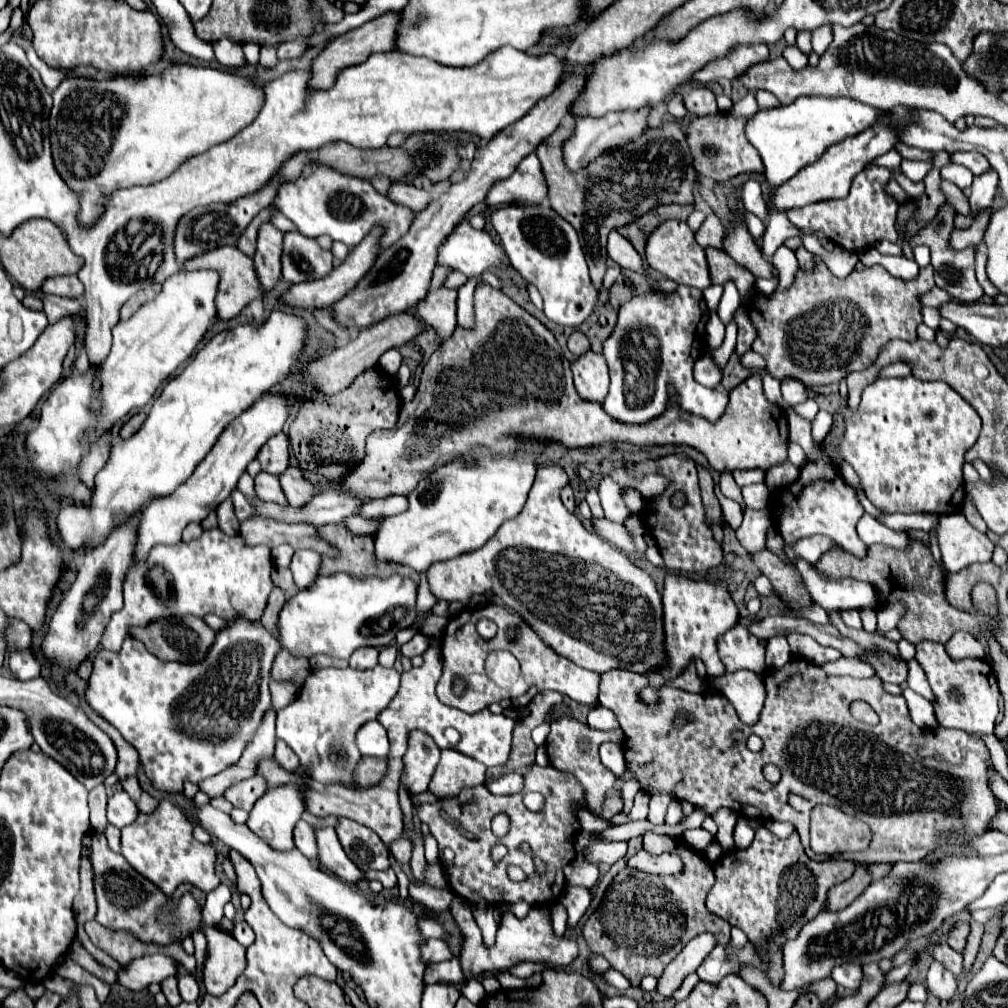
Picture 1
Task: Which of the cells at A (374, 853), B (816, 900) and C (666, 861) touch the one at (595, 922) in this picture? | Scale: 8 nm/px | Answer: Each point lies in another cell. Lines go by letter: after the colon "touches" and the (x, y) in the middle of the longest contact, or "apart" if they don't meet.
A: apart
B: touches (705, 900)
C: touches (655, 855)

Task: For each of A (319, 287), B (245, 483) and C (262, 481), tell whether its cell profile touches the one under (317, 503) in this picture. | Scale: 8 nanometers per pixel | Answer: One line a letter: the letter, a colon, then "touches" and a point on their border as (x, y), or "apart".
A: apart
B: touches (245, 495)
C: touches (273, 503)

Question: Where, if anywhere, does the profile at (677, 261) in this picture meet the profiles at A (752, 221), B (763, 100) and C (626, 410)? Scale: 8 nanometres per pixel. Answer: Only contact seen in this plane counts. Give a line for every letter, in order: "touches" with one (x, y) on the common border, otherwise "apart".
A: apart
B: apart
C: touches (691, 286)

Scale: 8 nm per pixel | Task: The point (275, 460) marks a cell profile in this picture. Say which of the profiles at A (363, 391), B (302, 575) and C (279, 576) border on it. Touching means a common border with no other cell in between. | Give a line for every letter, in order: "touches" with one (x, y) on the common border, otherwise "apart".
A: touches (289, 442)
B: apart
C: apart

